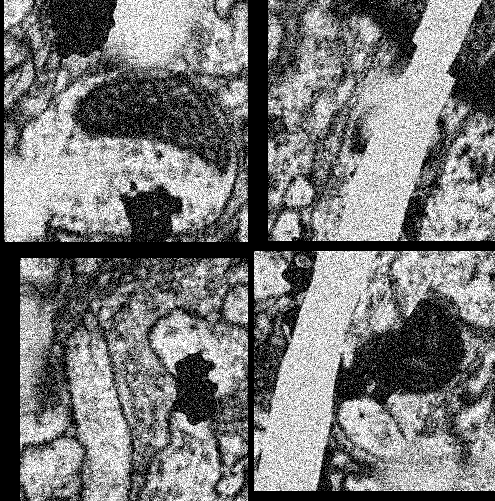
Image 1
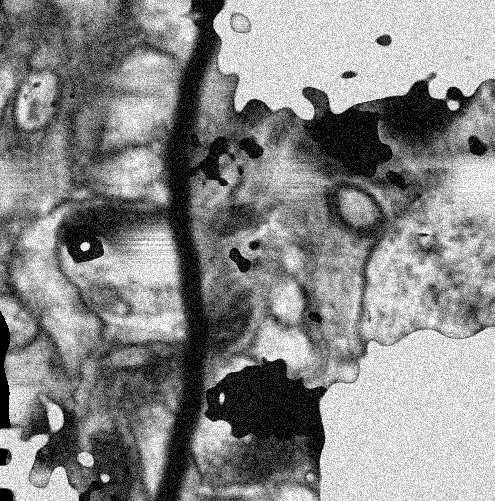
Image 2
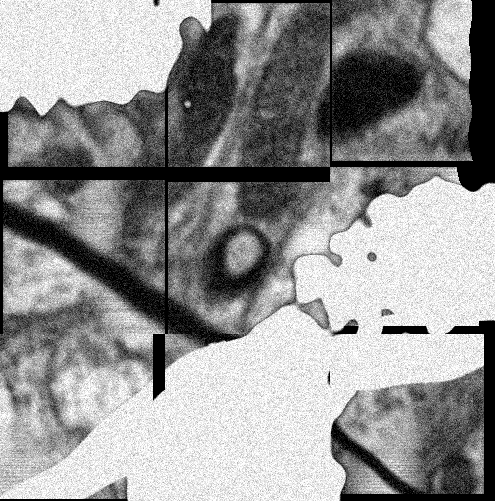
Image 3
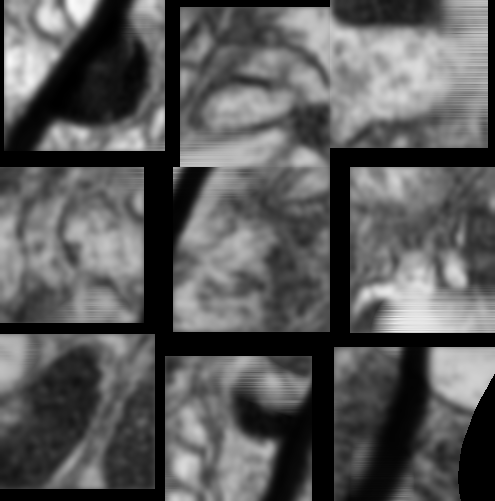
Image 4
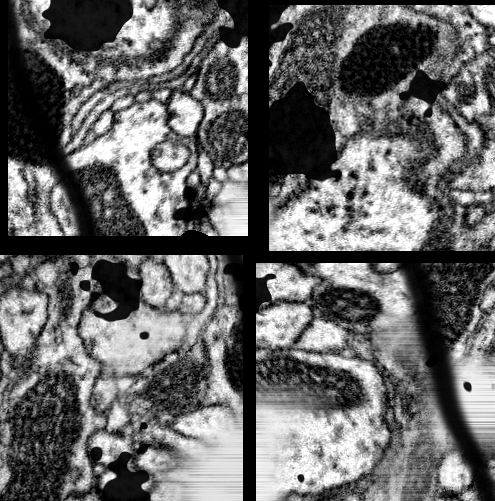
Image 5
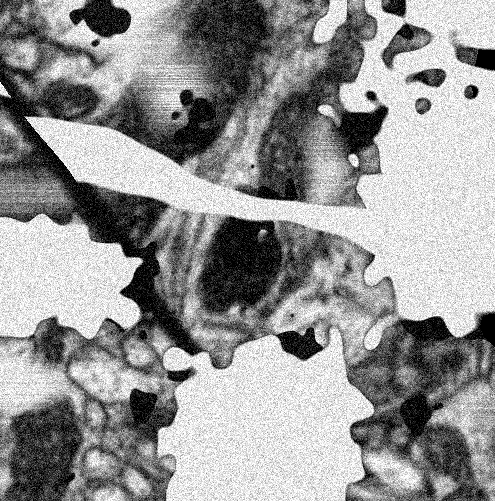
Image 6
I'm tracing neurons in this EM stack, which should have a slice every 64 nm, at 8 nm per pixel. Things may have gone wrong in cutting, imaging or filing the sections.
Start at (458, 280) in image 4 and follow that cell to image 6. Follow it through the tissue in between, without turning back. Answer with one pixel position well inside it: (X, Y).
(398, 472)

